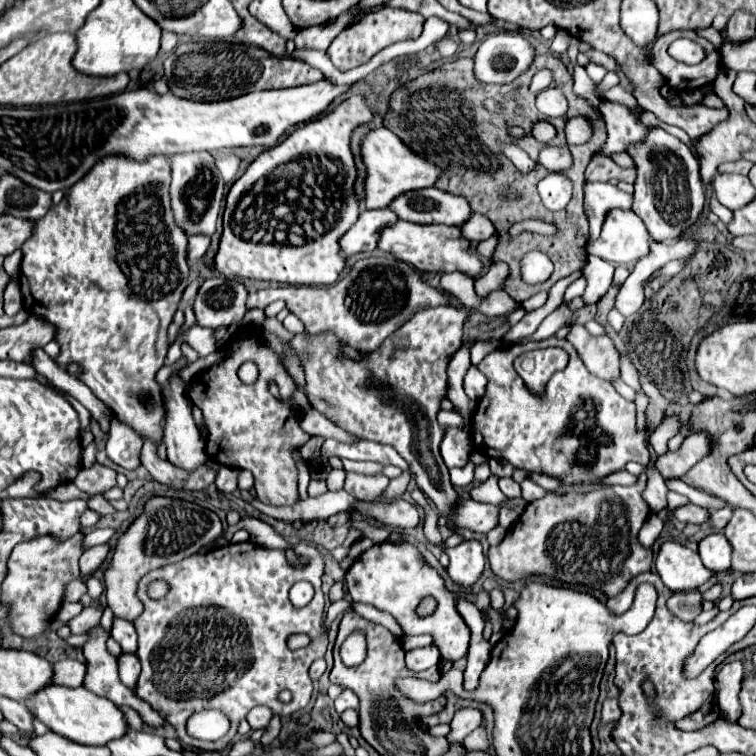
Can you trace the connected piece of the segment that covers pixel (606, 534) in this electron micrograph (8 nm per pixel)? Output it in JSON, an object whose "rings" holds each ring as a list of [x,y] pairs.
{"rings":[[[641,474],[633,486],[599,486],[593,492],[569,492],[563,496],[543,496],[527,504],[515,526],[507,532],[501,544],[489,548],[489,566],[505,582],[517,582],[527,576],[545,576],[569,586],[587,586],[603,592],[607,598],[617,596],[623,588],[641,572],[649,572],[653,564],[653,552],[643,548],[637,534],[649,516],[649,506],[641,498],[647,476]]]}

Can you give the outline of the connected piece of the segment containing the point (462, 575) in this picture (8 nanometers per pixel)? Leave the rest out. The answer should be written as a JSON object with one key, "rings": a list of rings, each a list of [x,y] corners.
{"rings":[[[465,540],[457,548],[445,548],[449,556],[447,574],[461,588],[471,588],[483,574],[485,554],[477,540]]]}

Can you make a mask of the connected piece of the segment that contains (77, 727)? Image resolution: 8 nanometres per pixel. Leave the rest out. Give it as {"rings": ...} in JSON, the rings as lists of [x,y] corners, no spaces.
{"rings":[[[53,684],[53,688],[47,688],[45,692],[37,692],[37,696],[33,700],[27,700],[25,704],[37,720],[45,722],[53,732],[77,744],[105,746],[109,740],[117,740],[129,732],[129,726],[125,722],[125,714],[121,712],[121,708],[117,708],[111,700],[101,698],[83,686],[65,688],[65,686]]]}

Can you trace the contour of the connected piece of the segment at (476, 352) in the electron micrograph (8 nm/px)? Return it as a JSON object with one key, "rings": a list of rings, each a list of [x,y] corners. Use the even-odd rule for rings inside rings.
{"rings":[[[485,340],[485,342],[477,342],[469,348],[471,354],[471,364],[479,364],[489,352],[493,352],[499,346],[499,340]]]}

